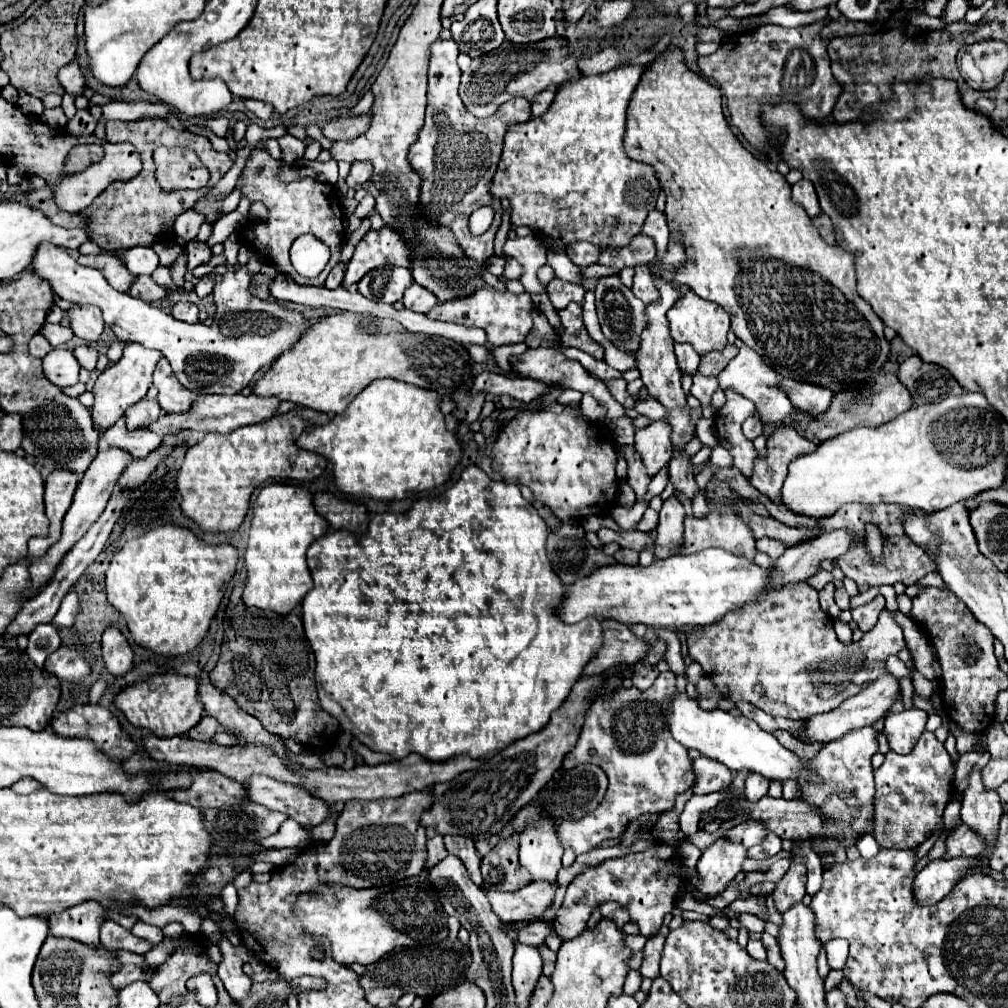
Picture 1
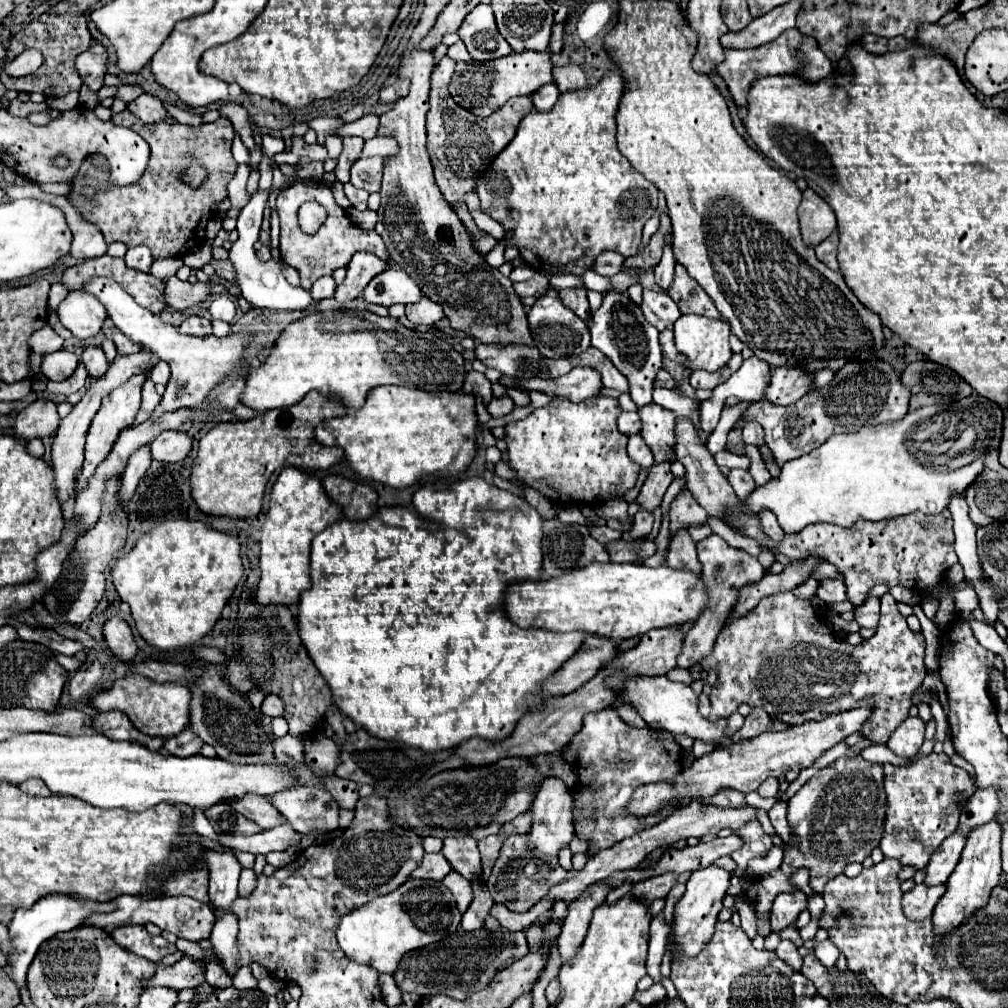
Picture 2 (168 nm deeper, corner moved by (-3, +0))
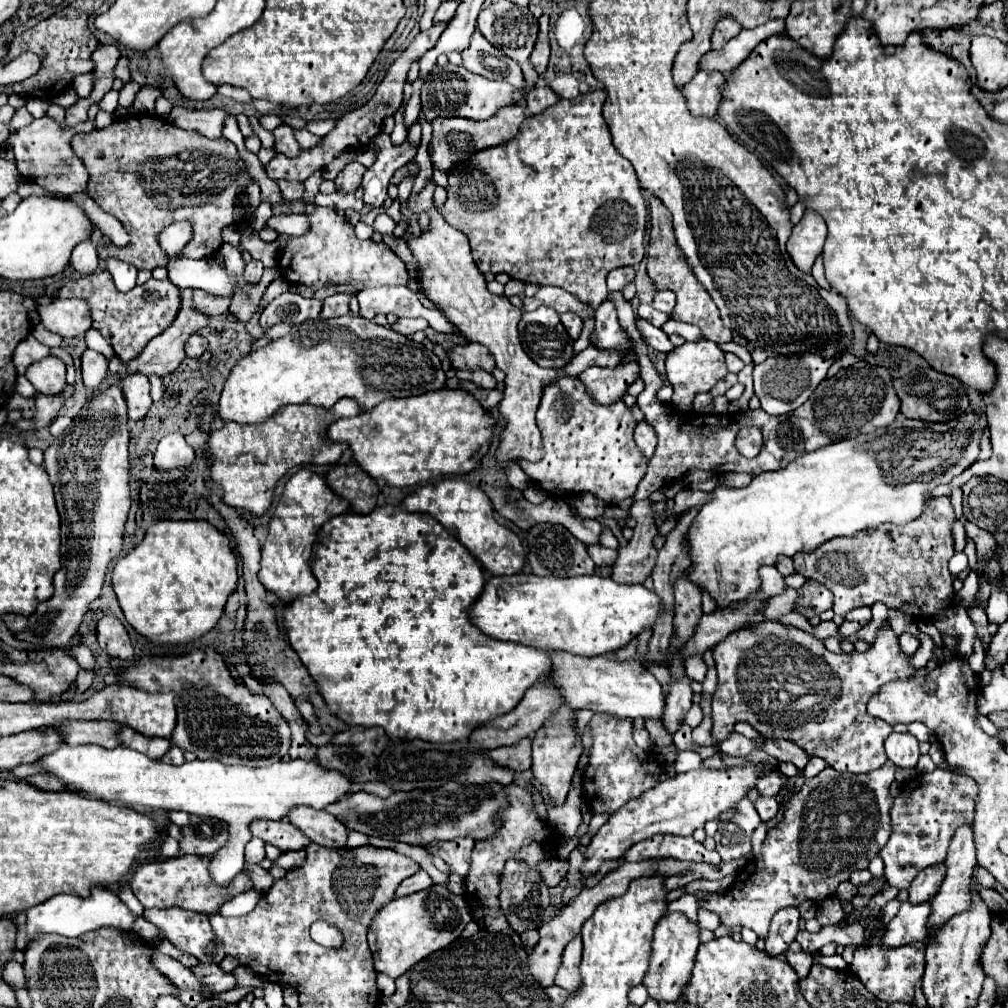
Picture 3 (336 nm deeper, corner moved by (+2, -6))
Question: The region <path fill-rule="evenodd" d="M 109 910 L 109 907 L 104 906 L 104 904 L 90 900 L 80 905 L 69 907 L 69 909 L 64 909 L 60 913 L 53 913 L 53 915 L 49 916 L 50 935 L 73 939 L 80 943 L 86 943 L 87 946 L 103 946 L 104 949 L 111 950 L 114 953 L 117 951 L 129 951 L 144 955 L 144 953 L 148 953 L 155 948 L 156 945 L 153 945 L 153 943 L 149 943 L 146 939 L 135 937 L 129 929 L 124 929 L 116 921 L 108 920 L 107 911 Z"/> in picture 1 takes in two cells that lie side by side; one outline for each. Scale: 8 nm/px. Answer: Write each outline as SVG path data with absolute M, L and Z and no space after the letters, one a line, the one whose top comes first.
M94 900L64 909L49 916L50 935L69 938L87 946L100 946L100 929L107 919L109 907Z
M111 919L105 920L100 929L100 946L104 949L117 951L129 951L131 953L138 953L144 955L156 945L149 943L146 939L135 937L129 929L124 929L119 923Z

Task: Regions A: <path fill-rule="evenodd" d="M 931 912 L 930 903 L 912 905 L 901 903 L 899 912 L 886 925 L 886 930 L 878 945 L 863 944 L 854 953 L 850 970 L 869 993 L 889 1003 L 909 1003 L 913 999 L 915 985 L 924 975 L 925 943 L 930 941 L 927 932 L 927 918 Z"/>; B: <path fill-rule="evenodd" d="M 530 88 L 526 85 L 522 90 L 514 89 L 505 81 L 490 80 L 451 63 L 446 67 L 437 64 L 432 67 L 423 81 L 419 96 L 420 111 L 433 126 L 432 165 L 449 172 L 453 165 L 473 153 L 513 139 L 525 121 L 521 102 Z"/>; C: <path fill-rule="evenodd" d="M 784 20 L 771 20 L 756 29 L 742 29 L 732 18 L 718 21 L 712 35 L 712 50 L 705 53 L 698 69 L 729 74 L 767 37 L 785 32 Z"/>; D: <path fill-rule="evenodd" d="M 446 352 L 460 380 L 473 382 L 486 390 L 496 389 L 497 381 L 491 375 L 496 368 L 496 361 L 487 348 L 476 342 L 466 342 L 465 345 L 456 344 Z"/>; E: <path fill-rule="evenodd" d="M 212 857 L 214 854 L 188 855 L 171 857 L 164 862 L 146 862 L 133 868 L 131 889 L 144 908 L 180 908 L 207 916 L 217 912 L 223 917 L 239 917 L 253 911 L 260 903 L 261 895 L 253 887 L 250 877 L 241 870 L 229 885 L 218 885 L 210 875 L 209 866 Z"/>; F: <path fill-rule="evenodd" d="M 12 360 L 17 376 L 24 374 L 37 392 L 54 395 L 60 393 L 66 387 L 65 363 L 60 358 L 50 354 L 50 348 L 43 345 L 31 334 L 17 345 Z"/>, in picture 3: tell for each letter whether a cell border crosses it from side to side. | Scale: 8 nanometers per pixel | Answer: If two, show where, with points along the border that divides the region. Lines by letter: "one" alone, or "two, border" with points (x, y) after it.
A: two, border (924, 943), (922, 941), (913, 941), (894, 948), (883, 947), (879, 944)
B: two, border (520, 103), (502, 106), (491, 116), (481, 120), (437, 117), (431, 123)
C: two, border (742, 29), (722, 47), (712, 50)
D: two, border (457, 370), (482, 368), (491, 373)
E: two, border (254, 888), (245, 890), (237, 896), (230, 898), (215, 911)
F: two, border (50, 354), (35, 360), (24, 373)

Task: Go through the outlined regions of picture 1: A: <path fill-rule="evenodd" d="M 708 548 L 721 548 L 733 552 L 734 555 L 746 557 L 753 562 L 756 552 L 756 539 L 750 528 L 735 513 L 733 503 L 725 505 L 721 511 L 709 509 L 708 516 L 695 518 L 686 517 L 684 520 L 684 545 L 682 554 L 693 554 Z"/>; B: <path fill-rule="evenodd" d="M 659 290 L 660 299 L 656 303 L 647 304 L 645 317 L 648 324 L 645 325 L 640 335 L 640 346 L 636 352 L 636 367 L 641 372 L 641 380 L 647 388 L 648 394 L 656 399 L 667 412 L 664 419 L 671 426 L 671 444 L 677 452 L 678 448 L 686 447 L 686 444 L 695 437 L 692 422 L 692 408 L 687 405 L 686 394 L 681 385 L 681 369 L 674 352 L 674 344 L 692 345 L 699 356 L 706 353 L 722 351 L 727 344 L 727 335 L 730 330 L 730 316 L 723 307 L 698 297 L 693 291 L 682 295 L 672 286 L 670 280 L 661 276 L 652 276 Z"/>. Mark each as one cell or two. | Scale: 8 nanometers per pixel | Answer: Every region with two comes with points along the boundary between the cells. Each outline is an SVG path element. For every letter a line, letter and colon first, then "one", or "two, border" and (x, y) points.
A: one
B: two, border (682, 297), (668, 309), (665, 315), (669, 334), (674, 343)

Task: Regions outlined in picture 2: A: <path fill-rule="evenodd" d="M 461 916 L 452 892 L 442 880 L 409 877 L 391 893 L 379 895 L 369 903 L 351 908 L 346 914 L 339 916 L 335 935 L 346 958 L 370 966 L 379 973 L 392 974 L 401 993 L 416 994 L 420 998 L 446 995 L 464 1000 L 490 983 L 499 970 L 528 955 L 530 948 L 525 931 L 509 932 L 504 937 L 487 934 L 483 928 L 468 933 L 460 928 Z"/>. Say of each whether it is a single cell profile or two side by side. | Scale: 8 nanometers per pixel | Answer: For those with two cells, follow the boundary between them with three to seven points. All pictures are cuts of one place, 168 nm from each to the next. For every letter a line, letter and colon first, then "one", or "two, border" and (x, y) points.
A: two, border (459, 926), (453, 933), (436, 942), (409, 950), (397, 962), (393, 974)

